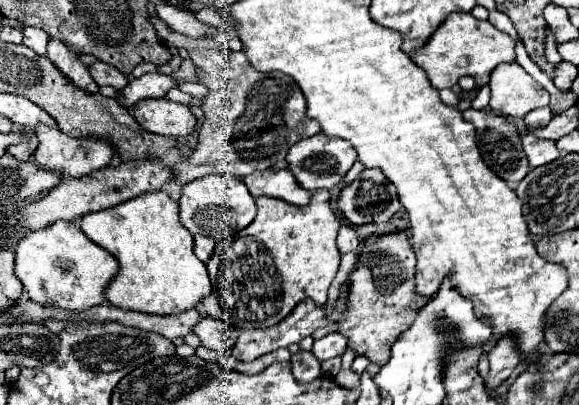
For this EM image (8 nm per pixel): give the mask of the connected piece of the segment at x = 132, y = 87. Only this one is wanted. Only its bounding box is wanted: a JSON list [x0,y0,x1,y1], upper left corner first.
[124,73,180,107]

